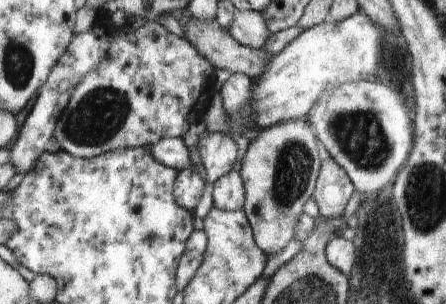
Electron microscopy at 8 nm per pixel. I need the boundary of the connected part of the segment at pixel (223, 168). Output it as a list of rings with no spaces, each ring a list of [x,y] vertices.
[[[211,132],[199,139],[196,152],[205,167],[205,186],[214,188],[214,181],[233,170],[237,161],[238,148],[241,144],[229,134]]]

